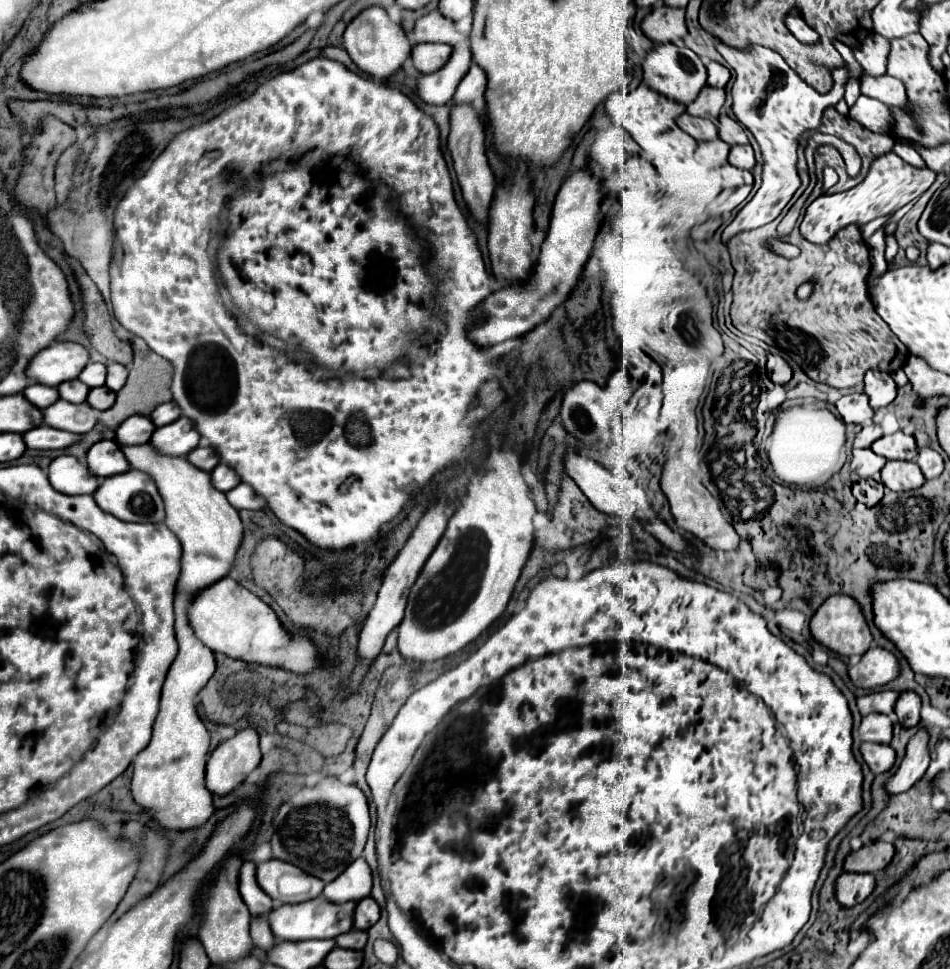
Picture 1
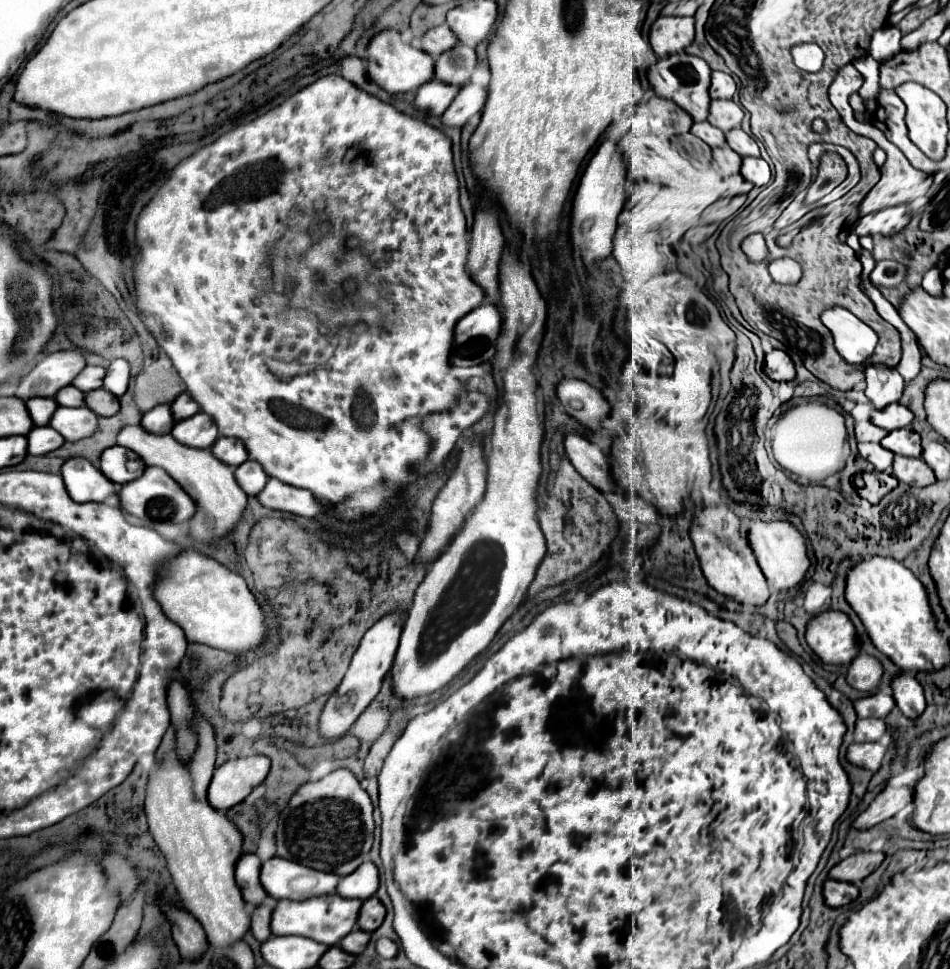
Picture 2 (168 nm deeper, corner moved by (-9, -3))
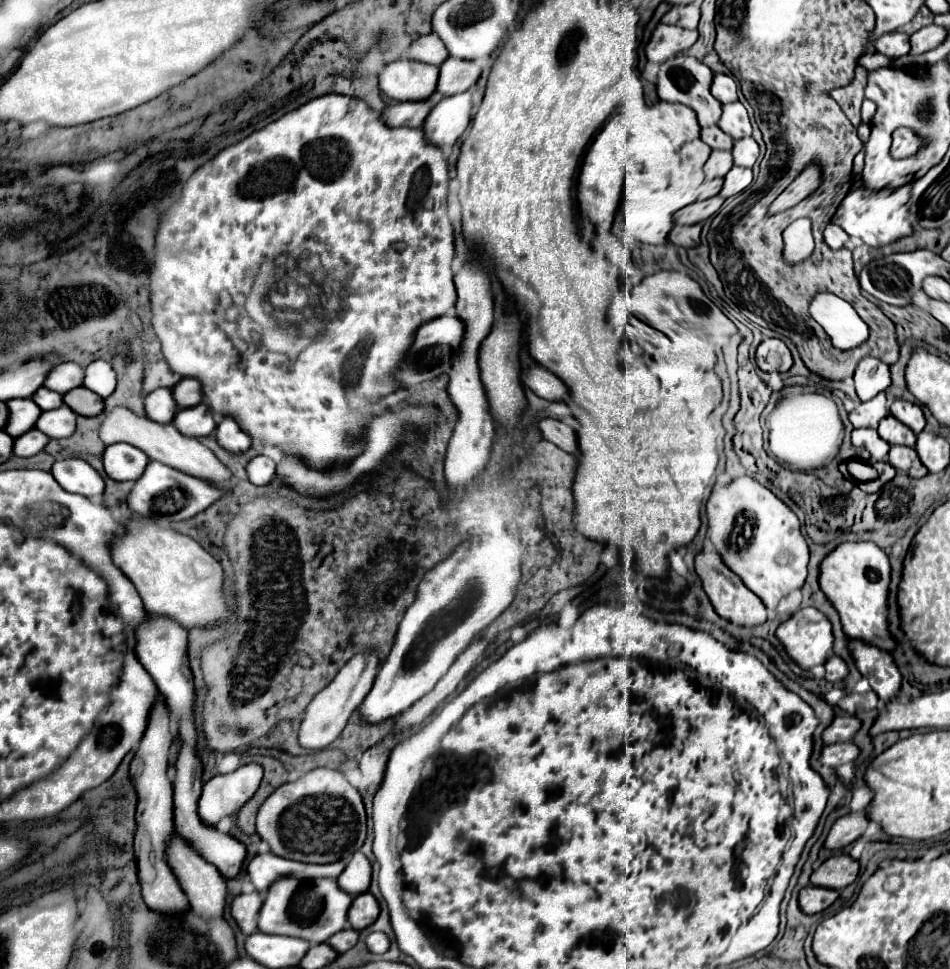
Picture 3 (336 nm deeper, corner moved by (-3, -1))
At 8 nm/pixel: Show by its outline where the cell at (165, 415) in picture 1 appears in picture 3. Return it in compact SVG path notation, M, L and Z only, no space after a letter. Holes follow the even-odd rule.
M192 377L182 379L182 381L174 387L174 399L176 399L176 403L178 403L180 409L198 405L198 403L202 401L202 389L200 389L198 379L192 379Z

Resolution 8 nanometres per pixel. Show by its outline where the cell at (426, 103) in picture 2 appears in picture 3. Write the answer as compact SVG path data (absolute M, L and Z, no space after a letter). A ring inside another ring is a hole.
M434 93L426 101L416 101L416 103L396 103L390 105L382 111L382 121L386 121L388 127L422 127L424 119L428 117L432 105L440 99L438 93Z

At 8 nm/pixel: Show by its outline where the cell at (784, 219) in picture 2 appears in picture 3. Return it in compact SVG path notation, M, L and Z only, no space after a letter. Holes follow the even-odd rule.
M808 165L796 179L794 183L770 205L770 213L780 213L788 207L794 207L796 203L800 203L804 197L810 195L812 189L816 189L820 185L820 169L816 165Z

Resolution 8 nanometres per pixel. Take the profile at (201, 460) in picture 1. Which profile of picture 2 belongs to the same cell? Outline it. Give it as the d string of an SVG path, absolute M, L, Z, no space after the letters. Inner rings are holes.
M220 437L214 445L212 445L214 457L230 467L238 467L240 463L244 463L248 459L246 449L242 445L242 441L238 439L230 439L230 437Z

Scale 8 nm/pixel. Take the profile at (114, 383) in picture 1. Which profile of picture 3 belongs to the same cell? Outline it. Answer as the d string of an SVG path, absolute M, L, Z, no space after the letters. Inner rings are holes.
M94 361L84 369L82 385L106 399L116 389L116 373L108 361Z

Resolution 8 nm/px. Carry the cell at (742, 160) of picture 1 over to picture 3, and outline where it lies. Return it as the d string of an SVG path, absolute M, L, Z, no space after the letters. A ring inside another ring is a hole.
M732 167L726 177L724 177L724 185L720 189L720 197L732 197L738 195L740 191L744 191L746 187L750 187L752 183L752 169L742 169L742 167Z

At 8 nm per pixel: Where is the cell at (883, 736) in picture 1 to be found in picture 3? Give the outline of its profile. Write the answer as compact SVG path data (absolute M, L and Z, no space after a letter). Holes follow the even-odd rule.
M834 717L834 721L822 731L824 745L836 743L836 741L852 741L854 733L860 729L860 721L856 717Z

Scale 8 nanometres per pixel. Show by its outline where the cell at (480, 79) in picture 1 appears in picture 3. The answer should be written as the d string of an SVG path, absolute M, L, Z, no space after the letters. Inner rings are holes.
M468 91L442 97L422 125L424 137L428 137L428 141L440 149L452 147L470 125L470 111L472 99Z

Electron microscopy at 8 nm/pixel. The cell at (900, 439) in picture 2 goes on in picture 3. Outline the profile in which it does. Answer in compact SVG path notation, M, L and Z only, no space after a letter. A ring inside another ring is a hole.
M892 415L884 417L884 421L880 421L878 433L890 445L908 445L908 447L916 445L916 433L912 433L912 429L908 429L900 421L896 421L896 417L892 417Z

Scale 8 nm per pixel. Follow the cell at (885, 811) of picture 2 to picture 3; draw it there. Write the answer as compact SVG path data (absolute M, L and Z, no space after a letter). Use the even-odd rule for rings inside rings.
M860 811L860 813L854 813L854 815L844 815L832 825L832 829L830 829L830 833L824 841L824 847L830 849L830 851L844 849L852 841L856 841L864 833L866 827L868 827L866 811Z

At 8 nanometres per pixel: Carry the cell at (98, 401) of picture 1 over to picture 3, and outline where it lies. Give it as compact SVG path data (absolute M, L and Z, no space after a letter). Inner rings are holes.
M76 387L70 393L64 395L64 403L78 415L98 415L104 409L104 401L102 397L96 397L96 393L88 391L86 387Z

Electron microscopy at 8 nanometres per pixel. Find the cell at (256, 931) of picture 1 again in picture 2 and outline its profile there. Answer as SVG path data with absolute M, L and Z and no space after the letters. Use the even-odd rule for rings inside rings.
M268 897L262 905L258 905L252 911L252 933L260 943L270 939L270 935L272 935L272 931L270 931L270 915L274 911L274 903L276 901L272 897Z

